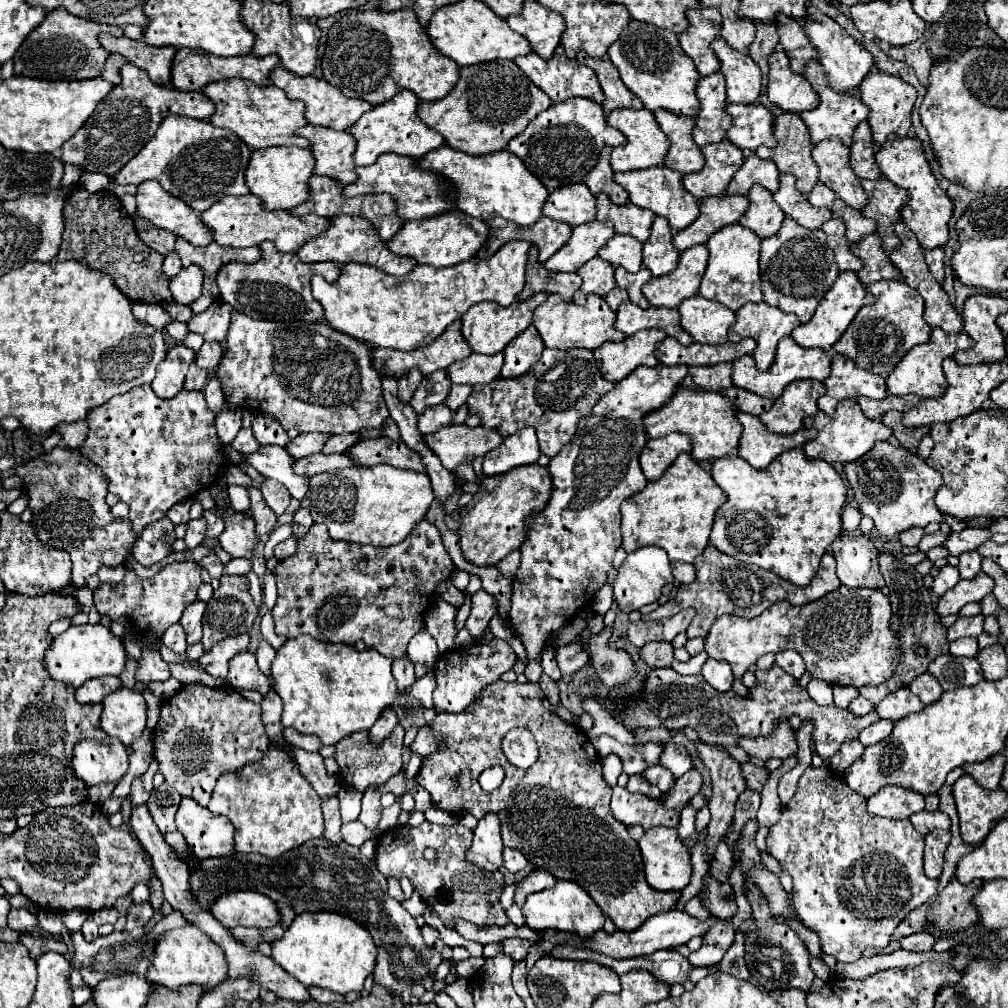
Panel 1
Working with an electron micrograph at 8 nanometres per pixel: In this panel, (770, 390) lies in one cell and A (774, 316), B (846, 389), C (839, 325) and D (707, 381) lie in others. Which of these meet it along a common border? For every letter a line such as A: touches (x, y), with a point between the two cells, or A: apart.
A: touches (774, 356)
B: touches (830, 367)
C: touches (808, 347)
D: touches (731, 373)

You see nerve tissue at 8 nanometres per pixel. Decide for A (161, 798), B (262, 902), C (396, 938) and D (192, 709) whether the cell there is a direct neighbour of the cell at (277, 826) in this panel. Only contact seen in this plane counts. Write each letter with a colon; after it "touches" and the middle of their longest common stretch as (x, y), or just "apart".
A: apart
B: apart
C: touches (279, 855)
D: touches (235, 771)

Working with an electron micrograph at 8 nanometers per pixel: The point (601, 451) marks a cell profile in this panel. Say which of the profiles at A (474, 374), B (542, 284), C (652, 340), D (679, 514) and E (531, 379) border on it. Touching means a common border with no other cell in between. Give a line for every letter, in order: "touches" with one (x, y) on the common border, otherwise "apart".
A: apart
B: apart
C: touches (637, 367)
D: touches (620, 512)
E: touches (582, 418)

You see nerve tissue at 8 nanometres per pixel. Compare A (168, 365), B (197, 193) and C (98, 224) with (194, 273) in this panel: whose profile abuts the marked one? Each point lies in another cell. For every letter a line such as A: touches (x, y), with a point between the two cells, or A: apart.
A: apart
B: apart
C: touches (170, 290)

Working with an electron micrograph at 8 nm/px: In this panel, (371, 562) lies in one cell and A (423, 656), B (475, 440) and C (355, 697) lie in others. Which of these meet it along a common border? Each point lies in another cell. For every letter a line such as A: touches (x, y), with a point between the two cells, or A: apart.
A: touches (410, 640)
B: apart
C: touches (315, 638)

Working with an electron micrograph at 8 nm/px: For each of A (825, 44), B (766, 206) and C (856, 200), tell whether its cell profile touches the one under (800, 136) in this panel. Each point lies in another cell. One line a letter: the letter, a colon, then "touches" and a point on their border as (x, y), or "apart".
A: apart
B: apart
C: touches (815, 162)

